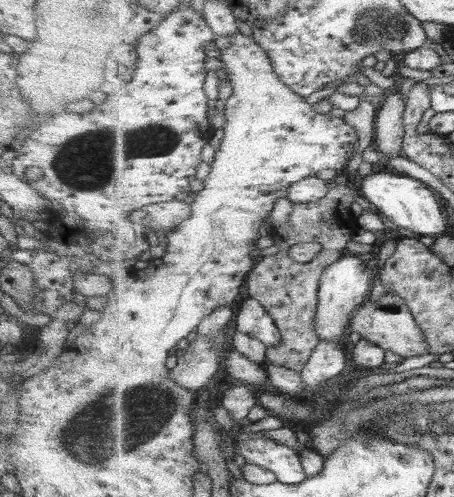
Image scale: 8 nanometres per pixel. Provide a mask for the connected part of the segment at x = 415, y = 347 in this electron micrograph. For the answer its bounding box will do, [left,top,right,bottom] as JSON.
[347,292,430,358]

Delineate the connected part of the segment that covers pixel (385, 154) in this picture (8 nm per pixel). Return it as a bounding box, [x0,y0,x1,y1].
[374,88,406,167]

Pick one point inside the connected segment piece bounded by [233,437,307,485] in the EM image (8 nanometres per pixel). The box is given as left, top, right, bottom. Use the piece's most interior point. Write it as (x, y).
(265, 452)

